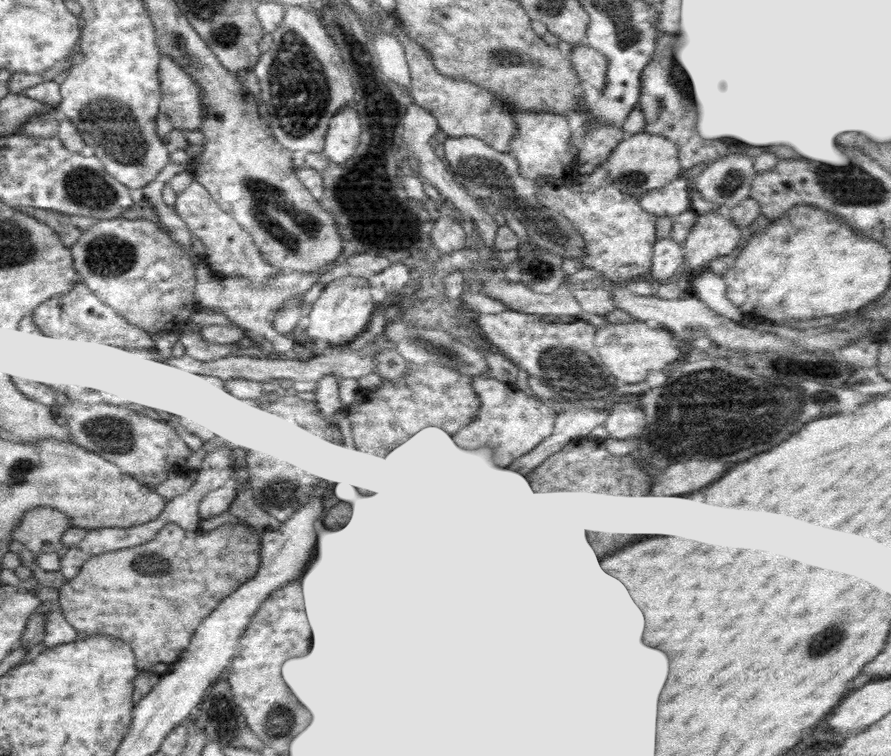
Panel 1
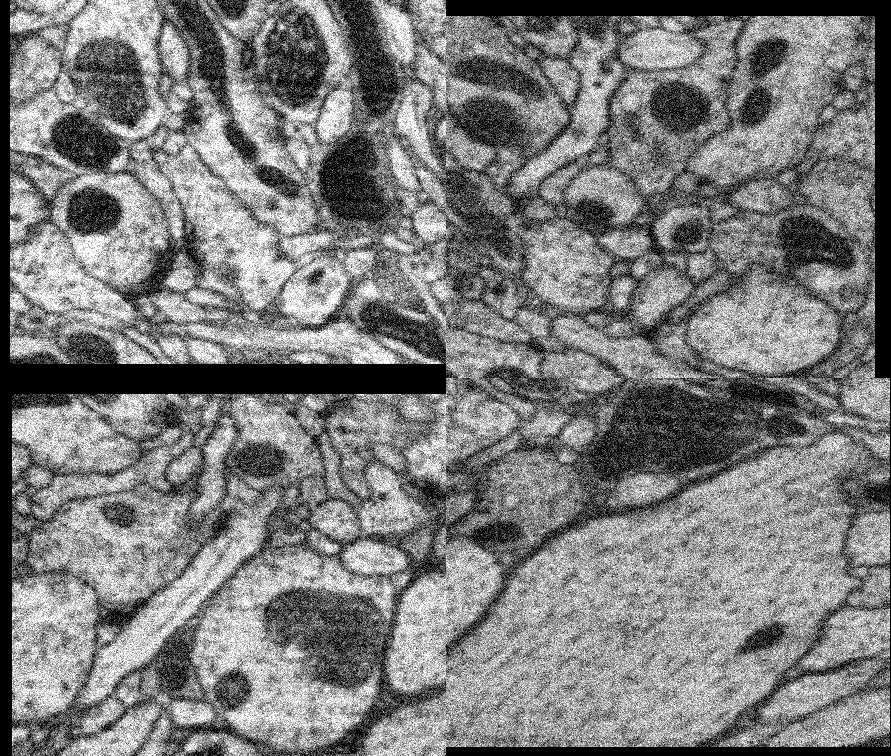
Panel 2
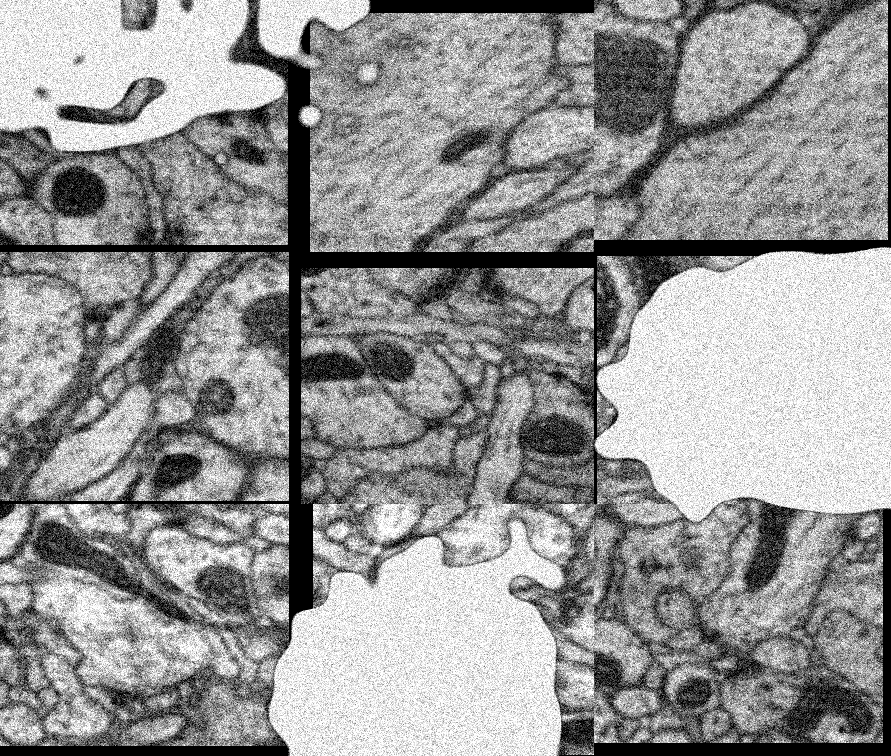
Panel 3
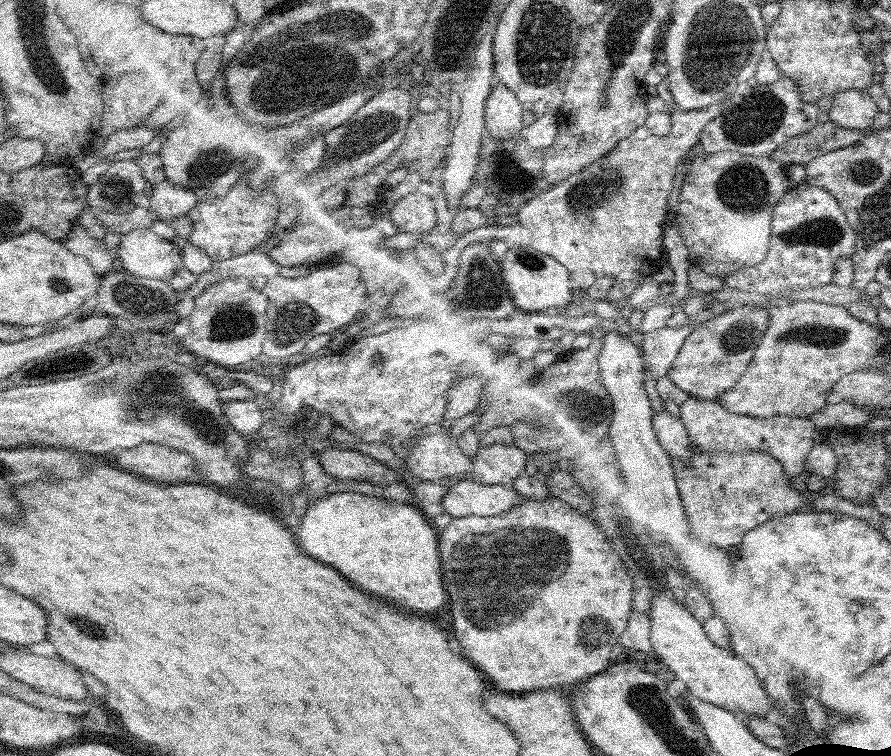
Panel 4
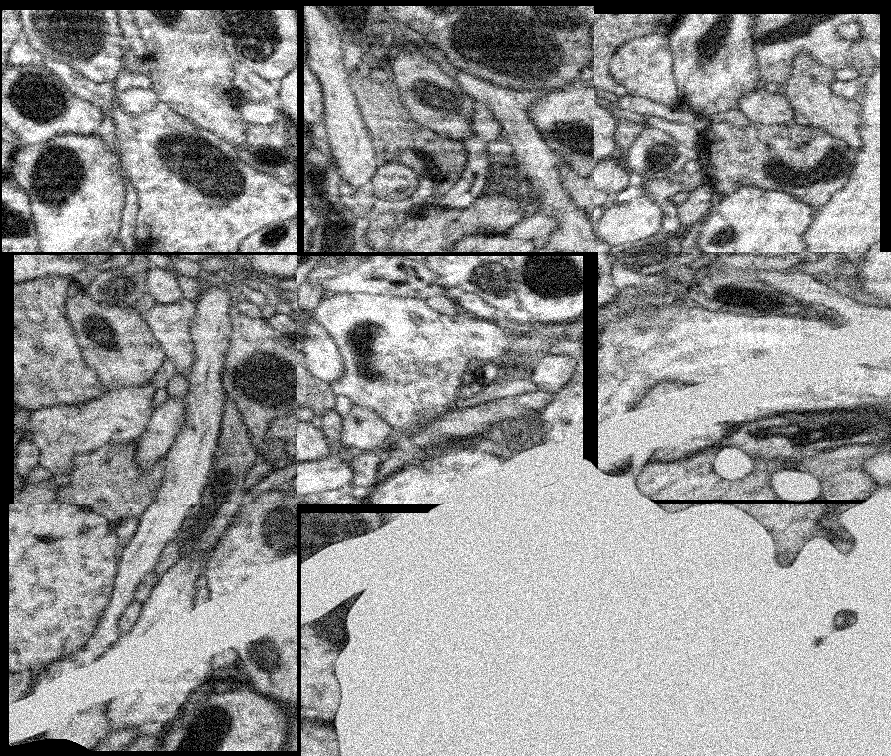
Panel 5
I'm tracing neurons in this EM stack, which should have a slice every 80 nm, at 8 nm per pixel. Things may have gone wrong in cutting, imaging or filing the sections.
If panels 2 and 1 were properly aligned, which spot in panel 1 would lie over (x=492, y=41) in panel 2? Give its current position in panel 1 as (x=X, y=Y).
(x=511, y=26)

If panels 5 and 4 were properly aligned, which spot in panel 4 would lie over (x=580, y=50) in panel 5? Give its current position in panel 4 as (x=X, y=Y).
(x=226, y=94)

